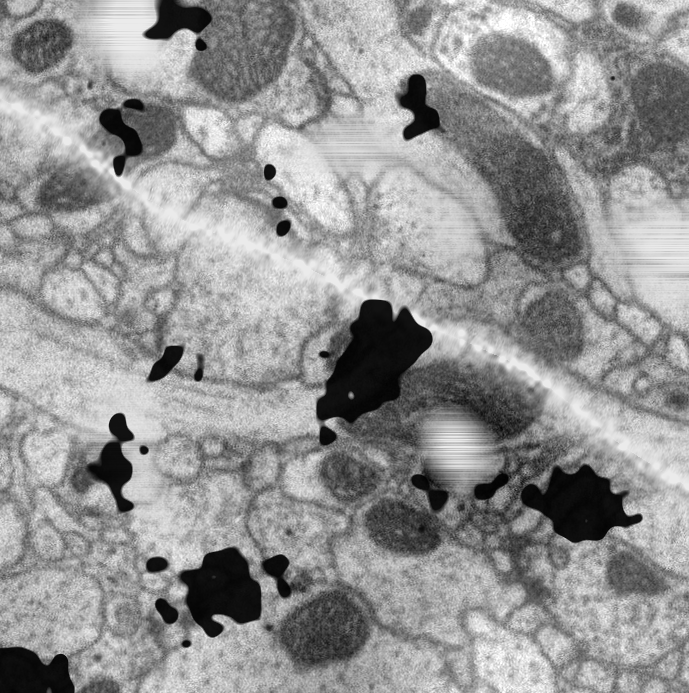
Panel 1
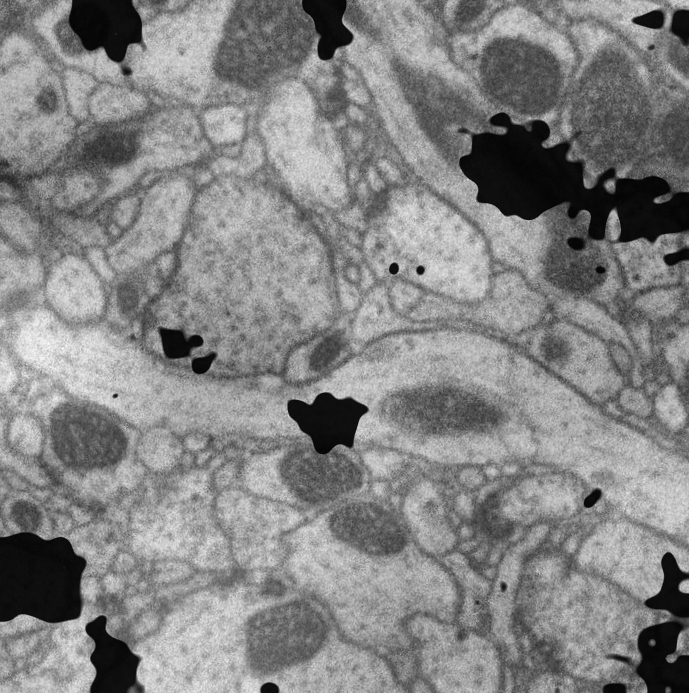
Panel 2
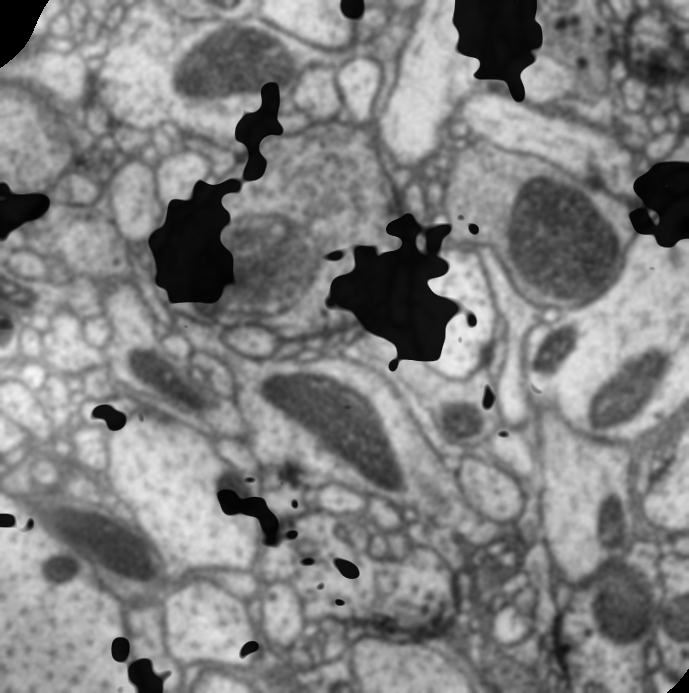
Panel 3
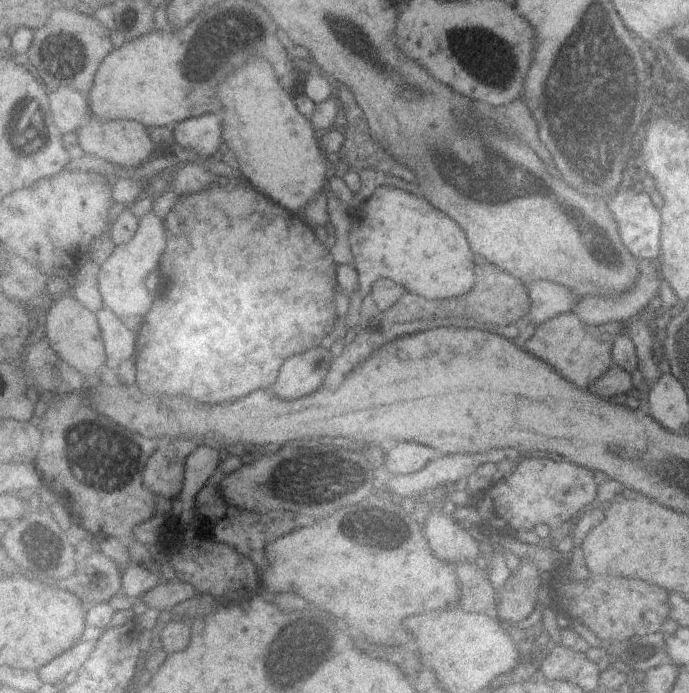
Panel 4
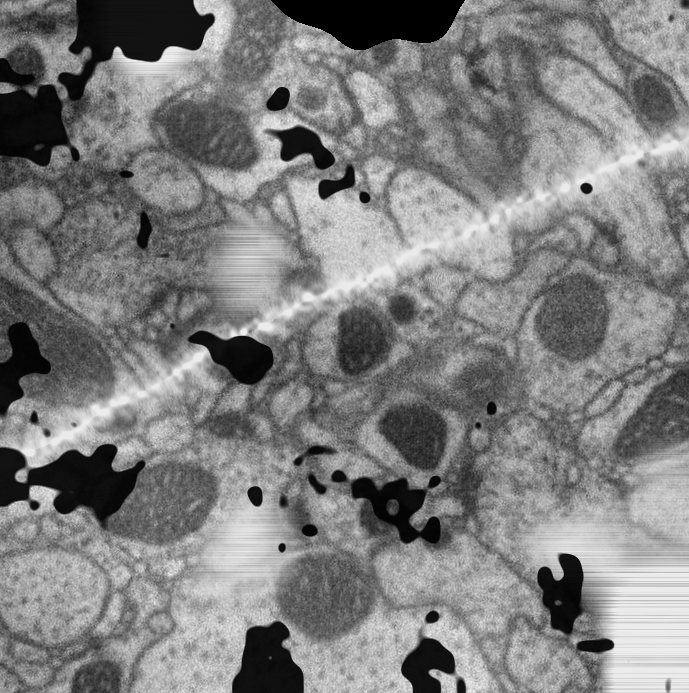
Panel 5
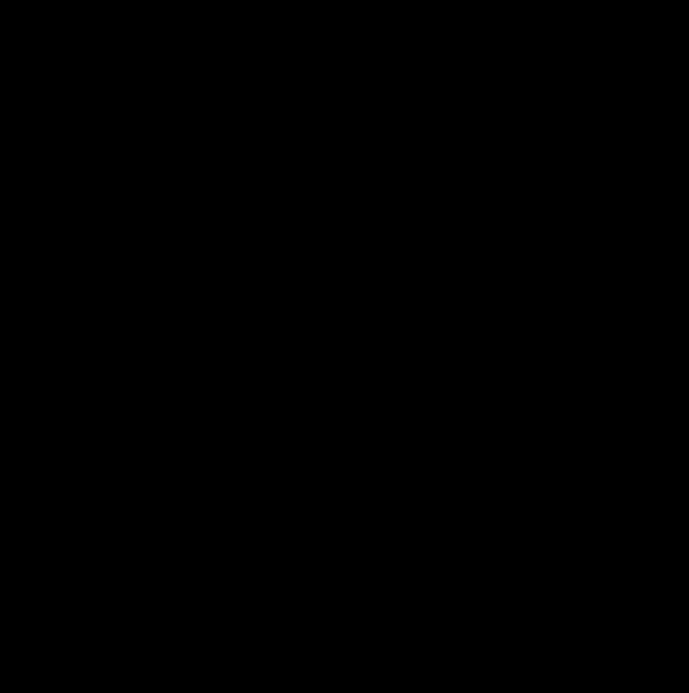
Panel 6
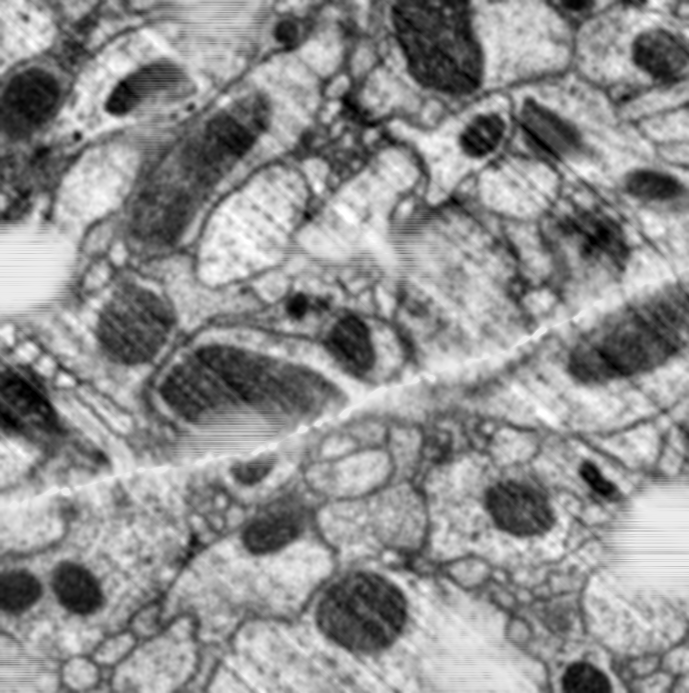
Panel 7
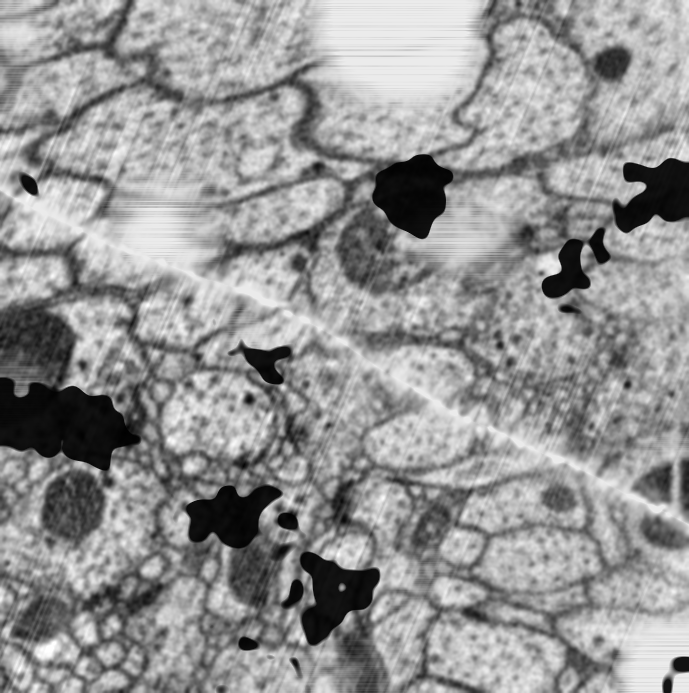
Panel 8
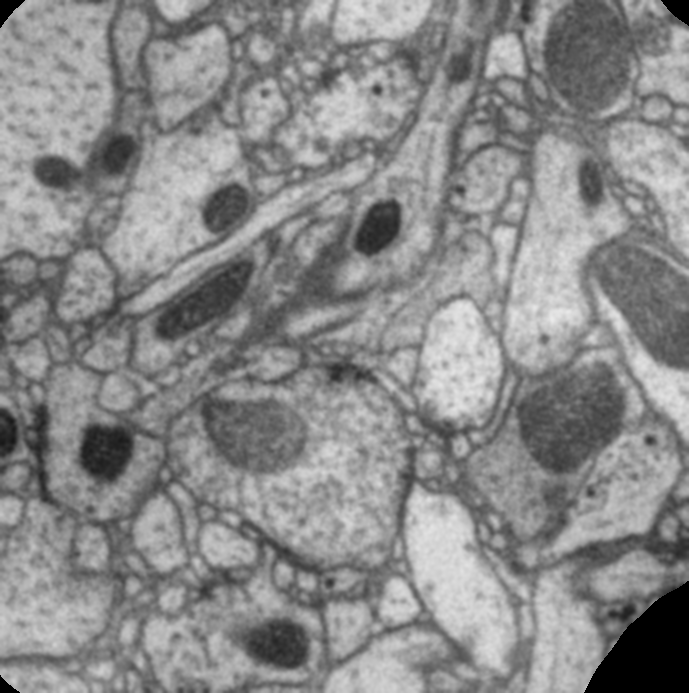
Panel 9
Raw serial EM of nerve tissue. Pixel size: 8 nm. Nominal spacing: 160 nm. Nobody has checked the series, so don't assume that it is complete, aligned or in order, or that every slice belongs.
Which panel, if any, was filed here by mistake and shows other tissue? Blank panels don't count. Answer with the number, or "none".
8

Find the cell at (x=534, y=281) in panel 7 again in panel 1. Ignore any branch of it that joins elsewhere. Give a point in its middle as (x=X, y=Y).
(x=142, y=278)

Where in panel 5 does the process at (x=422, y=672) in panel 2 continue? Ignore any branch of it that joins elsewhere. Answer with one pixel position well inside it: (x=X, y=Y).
(x=546, y=665)

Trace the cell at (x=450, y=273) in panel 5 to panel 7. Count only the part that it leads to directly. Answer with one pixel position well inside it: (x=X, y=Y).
(x=270, y=287)

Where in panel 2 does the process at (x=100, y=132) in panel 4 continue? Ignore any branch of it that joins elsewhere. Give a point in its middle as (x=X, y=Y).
(x=109, y=105)

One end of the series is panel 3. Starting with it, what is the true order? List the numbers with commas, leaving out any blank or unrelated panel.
3, 9, 4, 2, 1, 7, 5

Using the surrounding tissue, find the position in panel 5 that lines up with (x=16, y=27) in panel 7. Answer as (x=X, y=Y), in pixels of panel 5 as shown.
(x=672, y=33)

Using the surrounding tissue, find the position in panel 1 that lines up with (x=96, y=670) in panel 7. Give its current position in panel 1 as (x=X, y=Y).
(x=592, y=672)

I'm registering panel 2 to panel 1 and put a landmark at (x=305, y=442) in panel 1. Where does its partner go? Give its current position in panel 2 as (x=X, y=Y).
(x=290, y=434)

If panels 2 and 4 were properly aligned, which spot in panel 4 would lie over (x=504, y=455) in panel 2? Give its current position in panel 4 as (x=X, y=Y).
(x=512, y=442)

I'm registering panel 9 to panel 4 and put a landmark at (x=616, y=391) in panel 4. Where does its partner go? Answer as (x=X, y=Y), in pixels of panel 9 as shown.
(x=492, y=115)

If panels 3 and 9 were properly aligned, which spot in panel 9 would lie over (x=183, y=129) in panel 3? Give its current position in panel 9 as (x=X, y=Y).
(x=210, y=583)

